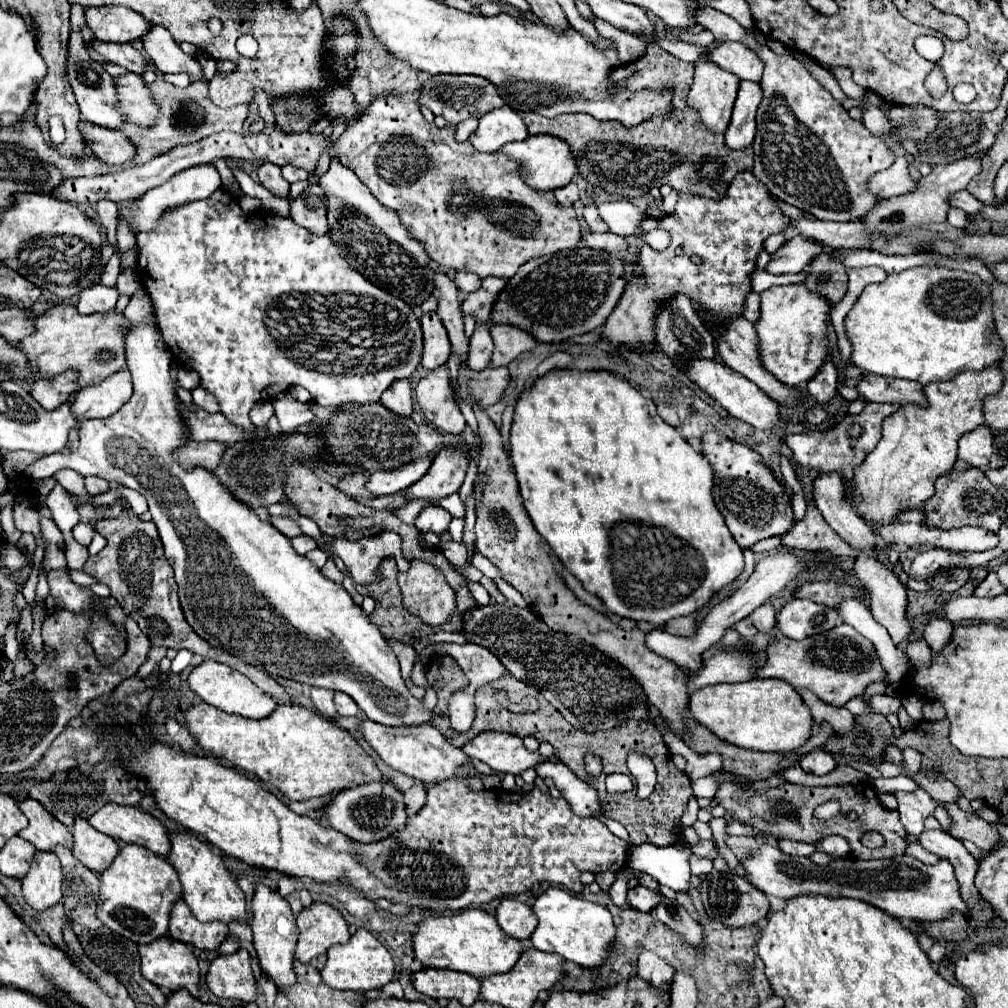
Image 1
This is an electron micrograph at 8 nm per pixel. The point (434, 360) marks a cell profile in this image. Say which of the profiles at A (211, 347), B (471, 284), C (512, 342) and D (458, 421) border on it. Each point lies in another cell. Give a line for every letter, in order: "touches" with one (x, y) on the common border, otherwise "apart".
A: touches (422, 340)
B: apart
C: apart
D: touches (437, 368)

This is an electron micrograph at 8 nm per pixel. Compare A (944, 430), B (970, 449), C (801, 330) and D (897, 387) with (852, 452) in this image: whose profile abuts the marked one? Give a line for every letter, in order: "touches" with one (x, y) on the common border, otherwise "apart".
A: touches (872, 450)
B: apart
C: apart
D: touches (883, 403)

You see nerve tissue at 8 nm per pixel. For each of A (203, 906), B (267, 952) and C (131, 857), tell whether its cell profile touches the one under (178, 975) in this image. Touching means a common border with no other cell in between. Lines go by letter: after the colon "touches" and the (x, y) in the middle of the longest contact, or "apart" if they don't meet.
A: apart
B: apart
C: touches (152, 940)

